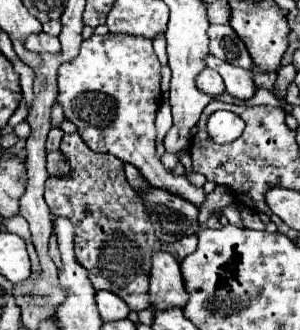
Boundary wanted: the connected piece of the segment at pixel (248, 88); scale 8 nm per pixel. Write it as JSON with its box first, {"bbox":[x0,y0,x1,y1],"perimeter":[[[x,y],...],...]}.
{"bbox":[206,56,256,100],"perimeter":[[[208,56],[206,64],[208,64],[208,68],[216,70],[224,78],[226,92],[230,96],[234,96],[238,100],[248,100],[248,98],[254,96],[256,84],[254,84],[254,78],[252,78],[252,70],[232,66],[232,64],[222,62],[222,60],[214,58],[214,56]]]}

